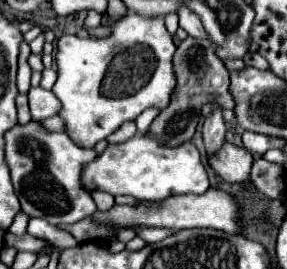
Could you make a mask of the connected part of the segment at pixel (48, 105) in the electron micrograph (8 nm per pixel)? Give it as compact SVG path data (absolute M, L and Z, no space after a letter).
M30 88L28 92L28 102L30 102L30 114L34 120L46 120L50 116L57 115L61 108L61 103L50 90L44 88Z

